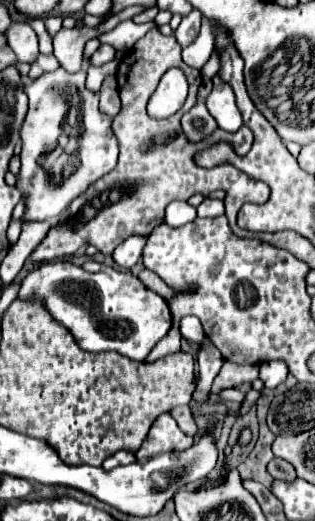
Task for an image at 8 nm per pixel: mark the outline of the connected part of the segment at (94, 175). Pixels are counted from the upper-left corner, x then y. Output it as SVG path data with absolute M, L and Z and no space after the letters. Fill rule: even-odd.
M60 66L58 70L42 74L24 86L24 92L30 100L28 114L20 130L22 170L18 174L18 188L26 194L24 220L48 220L60 216L76 196L80 196L94 180L112 172L118 164L118 140L112 132L112 118L100 112L98 94L88 90L84 82L86 82L84 70L70 74ZM66 98L72 98L70 106ZM66 120L78 122L78 136L76 136L78 166L74 166L72 174L54 182L54 176L50 170L44 168L44 162L58 148L60 144L58 138L62 136L62 130L66 130Z

